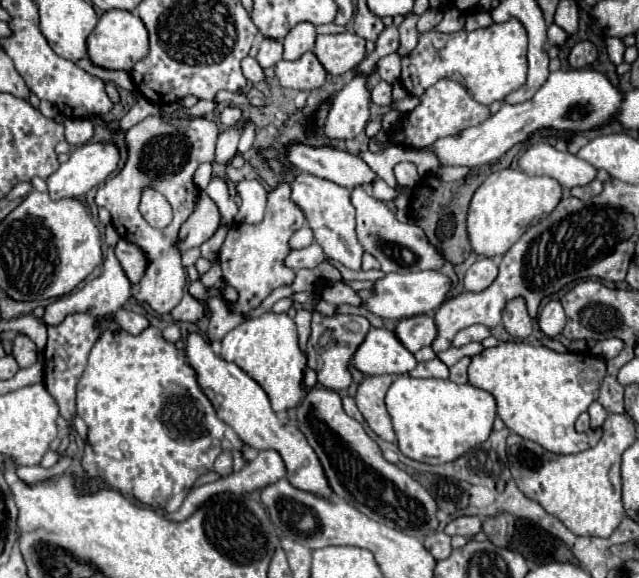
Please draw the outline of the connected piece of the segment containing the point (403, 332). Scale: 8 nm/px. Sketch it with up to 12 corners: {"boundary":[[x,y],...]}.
{"boundary":[[430,315],[400,319],[394,333],[410,353],[434,341]]}

